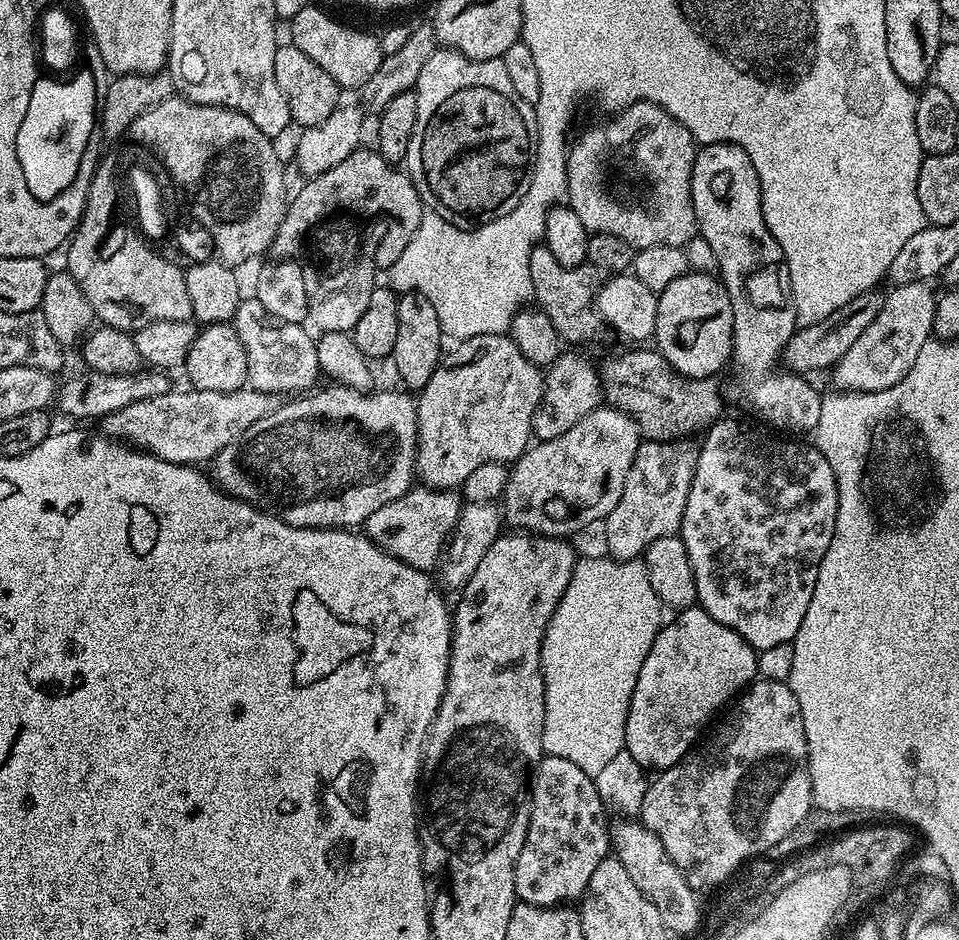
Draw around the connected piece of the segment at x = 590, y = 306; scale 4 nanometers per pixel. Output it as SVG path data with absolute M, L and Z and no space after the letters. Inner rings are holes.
M537 246L530 254L530 280L535 307L548 315L558 334L567 343L569 340L569 345L584 346L580 344L603 338L606 325L595 306L596 294L602 283L602 273L598 266L585 262L576 268L564 268L548 248Z

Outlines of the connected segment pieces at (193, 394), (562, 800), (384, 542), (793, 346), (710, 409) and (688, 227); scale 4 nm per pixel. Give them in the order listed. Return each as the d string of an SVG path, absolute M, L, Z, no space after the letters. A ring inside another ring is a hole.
M251 386L233 392L194 387L189 387L187 391L170 390L166 394L158 394L158 398L130 402L130 406L114 410L114 414L105 416L102 421L103 435L149 452L166 462L200 466L203 460L215 460L222 449L236 443L246 430L250 430L250 426L254 426L254 422L278 410L282 403L281 397L260 392Z
M545 755L540 763L535 765L530 777L530 787L530 822L526 830L526 842L522 842L522 850L518 854L514 870L516 899L539 908L555 908L579 901L588 891L590 878L594 878L594 870L598 870L600 863L610 856L610 820L608 824L608 816L604 813L606 801L596 789L593 777L578 770L574 762L557 756Z
M413 486L408 489L402 498L394 498L394 502L386 502L386 506L374 510L370 518L366 518L362 525L363 535L374 541L382 550L386 550L394 558L414 566L418 570L428 572L435 569L442 559L442 553L456 528L456 523L460 517L462 500L456 497L455 491L447 488L425 488L423 486Z
M880 290L863 292L850 302L843 304L838 310L834 310L834 314L827 316L824 321L797 327L790 342L786 342L784 347L783 367L787 371L797 374L820 372L823 368L831 369L842 358L842 354L846 354L846 350L850 350L850 346L854 346L854 342L858 342L862 330L866 330L866 326L870 326L870 322L878 314L878 310L882 310L884 297L885 293Z
M651 351L624 352L598 368L603 399L625 412L639 426L641 437L672 442L687 437L687 432L706 430L725 415L716 376L689 380L674 371L659 351Z
M649 100L629 104L605 124L588 128L571 141L568 149L567 203L582 218L589 233L614 234L639 250L650 246L684 248L697 235L696 215L692 205L692 171L698 145L695 138L666 110Z

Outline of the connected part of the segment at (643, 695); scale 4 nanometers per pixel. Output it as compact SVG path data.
M699 606L681 608L673 616L676 617L669 624L667 621L661 627L660 633L654 638L654 646L650 646L650 654L646 654L646 662L642 662L642 670L638 674L638 682L634 686L634 694L628 707L624 747L645 770L669 768L687 752L691 752L705 731L704 723L716 711L719 713L758 676L757 649L749 646L742 634L738 634L730 626L722 626L722 622L710 618L708 611Z

